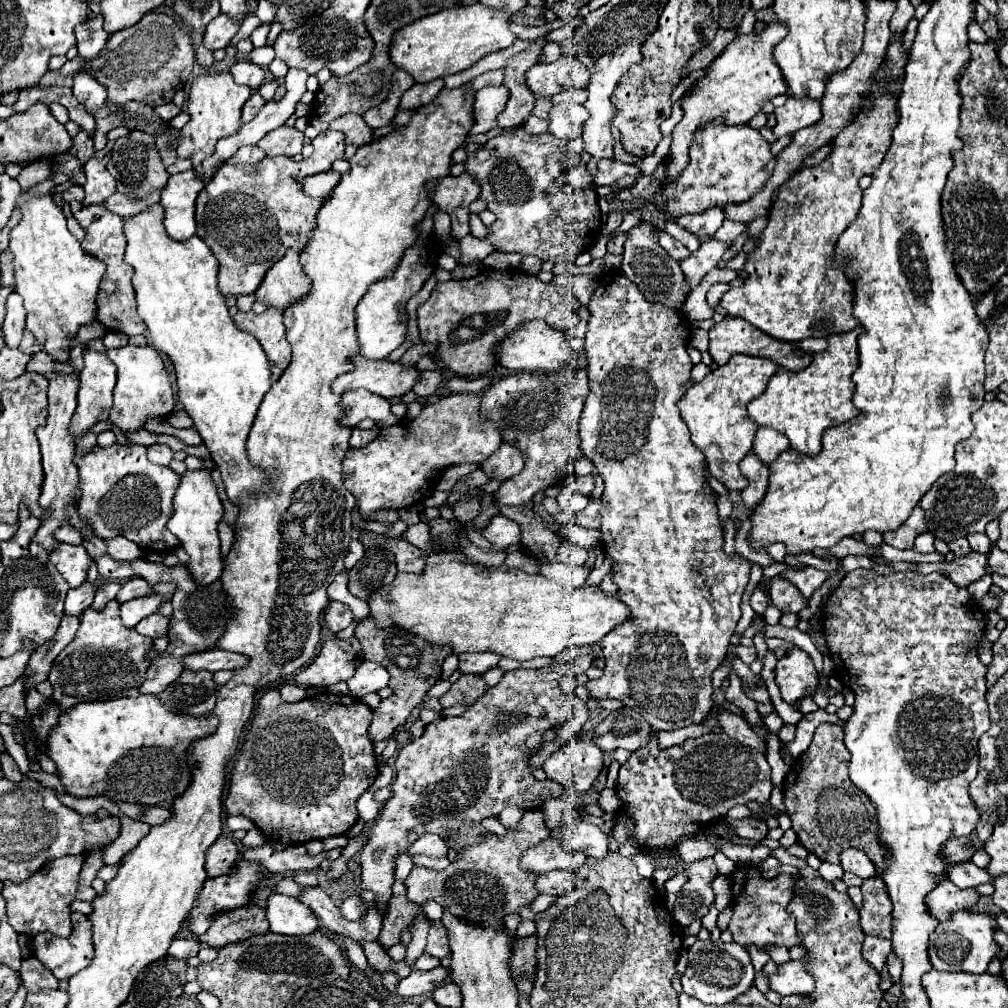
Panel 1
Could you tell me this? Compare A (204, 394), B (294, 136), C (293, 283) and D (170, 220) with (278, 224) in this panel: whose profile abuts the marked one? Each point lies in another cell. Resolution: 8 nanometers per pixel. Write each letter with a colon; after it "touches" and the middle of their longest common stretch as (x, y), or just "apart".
A: touches (216, 260)
B: touches (279, 155)
C: touches (274, 265)
D: touches (194, 208)

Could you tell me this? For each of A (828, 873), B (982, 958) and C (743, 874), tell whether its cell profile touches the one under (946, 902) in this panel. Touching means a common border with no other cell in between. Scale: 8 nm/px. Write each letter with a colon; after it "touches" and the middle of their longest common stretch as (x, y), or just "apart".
A: apart
B: touches (955, 911)
C: apart

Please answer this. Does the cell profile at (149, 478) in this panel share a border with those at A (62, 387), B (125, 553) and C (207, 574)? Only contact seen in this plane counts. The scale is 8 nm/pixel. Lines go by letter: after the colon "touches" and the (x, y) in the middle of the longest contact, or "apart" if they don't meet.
A: touches (78, 475)
B: touches (128, 539)
C: touches (171, 515)

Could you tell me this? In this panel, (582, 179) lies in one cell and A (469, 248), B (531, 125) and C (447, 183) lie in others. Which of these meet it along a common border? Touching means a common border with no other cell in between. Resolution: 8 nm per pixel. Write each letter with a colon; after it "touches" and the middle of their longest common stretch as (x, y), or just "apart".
A: touches (491, 243)
B: touches (531, 134)
C: touches (476, 180)

